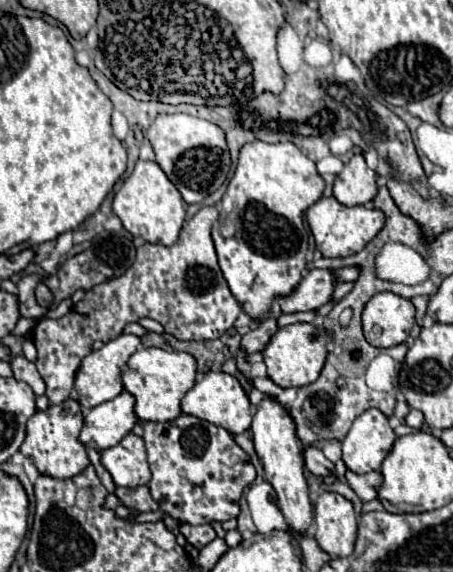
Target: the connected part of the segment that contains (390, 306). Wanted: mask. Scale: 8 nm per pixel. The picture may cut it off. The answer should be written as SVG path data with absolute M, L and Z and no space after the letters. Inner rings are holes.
M393 292L375 294L363 308L363 336L375 348L391 348L405 342L415 324L411 300Z

